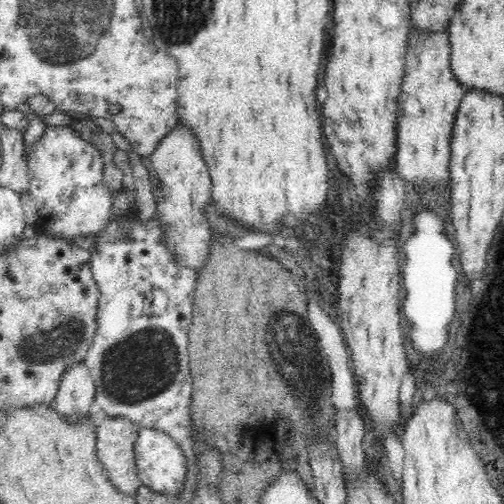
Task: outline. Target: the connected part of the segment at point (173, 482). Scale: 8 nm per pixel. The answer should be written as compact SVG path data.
M142 427L134 444L135 467L142 485L166 496L178 496L184 490L188 463L181 446L162 430Z

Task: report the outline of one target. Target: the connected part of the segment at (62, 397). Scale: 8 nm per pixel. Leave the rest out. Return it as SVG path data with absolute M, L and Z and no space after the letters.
M76 362L66 368L62 375L54 407L64 421L75 423L84 417L90 418L90 404L96 396L96 383L92 380L84 362Z

